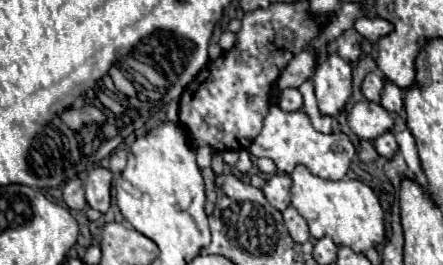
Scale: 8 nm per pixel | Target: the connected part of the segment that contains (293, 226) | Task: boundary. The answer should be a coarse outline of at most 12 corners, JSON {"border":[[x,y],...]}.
{"border":[[294,207],[284,215],[290,237],[296,243],[306,243],[310,237],[308,223]]}

